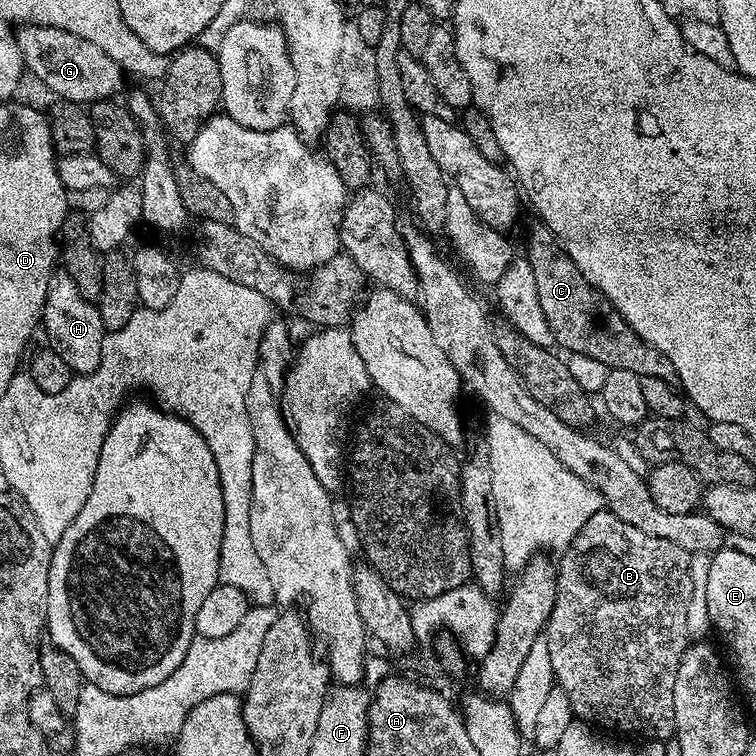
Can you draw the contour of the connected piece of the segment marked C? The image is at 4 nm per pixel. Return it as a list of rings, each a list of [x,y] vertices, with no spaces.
[[[536,222],[528,232],[526,257],[534,272],[538,304],[542,306],[542,313],[545,314],[549,330],[553,332],[555,343],[564,347],[565,353],[597,359],[609,369],[634,370],[634,374],[641,377],[653,376],[662,378],[667,384],[677,383],[670,358],[643,340],[624,321],[622,314],[618,314],[616,307],[594,285],[586,282],[586,278],[582,278],[582,270],[574,266],[572,259],[564,252],[564,247],[543,222]]]

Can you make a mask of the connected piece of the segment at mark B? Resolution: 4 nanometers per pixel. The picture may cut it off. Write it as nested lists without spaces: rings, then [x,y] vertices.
[[[601,510],[598,514],[594,514],[594,518],[590,518],[590,522],[586,522],[586,526],[582,526],[582,530],[575,536],[572,543],[563,549],[561,556],[564,557],[558,560],[556,601],[546,625],[546,639],[550,650],[550,666],[555,683],[566,694],[566,698],[570,698],[573,717],[593,726],[599,726],[612,734],[629,732],[632,735],[629,737],[632,738],[671,741],[676,730],[674,682],[682,654],[690,643],[686,630],[686,610],[692,597],[691,555],[682,546],[678,546],[678,542],[670,542],[666,538],[654,538],[650,534],[638,530],[638,526],[630,526],[630,522],[622,522],[622,518],[618,518],[612,512]]]

